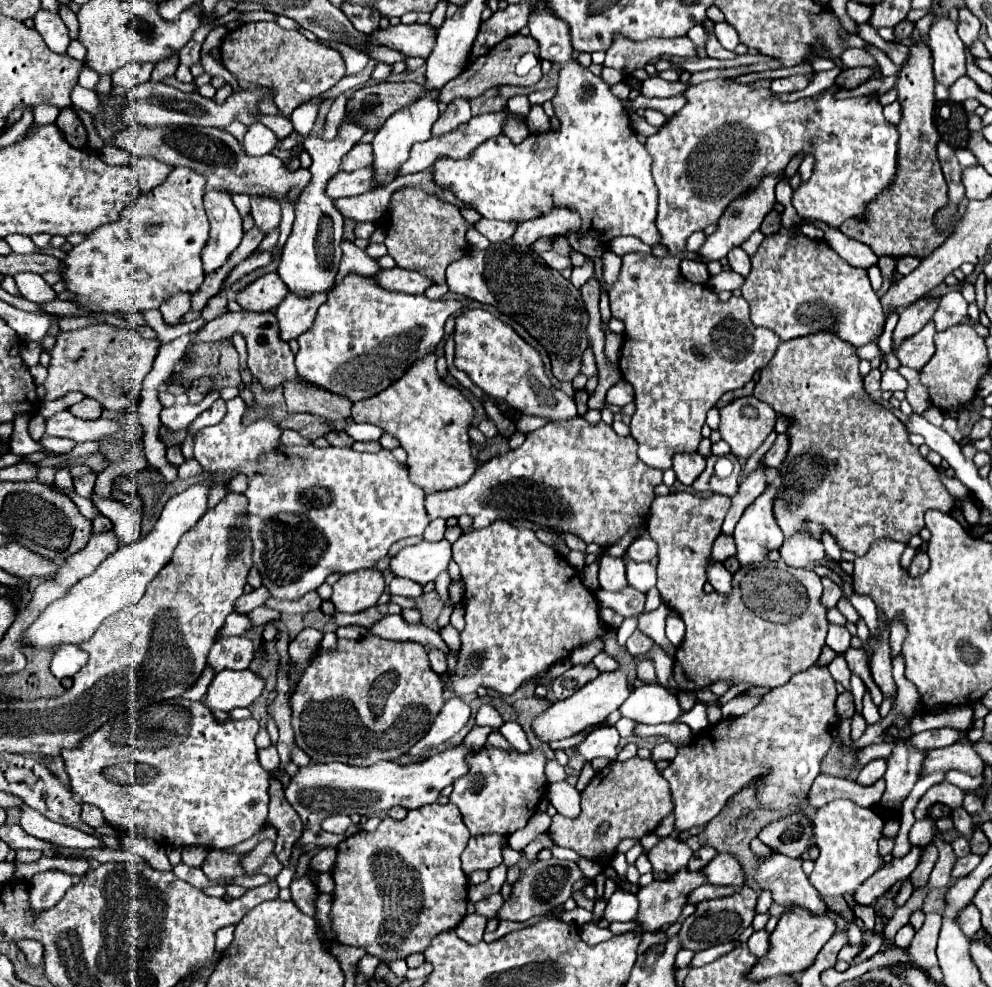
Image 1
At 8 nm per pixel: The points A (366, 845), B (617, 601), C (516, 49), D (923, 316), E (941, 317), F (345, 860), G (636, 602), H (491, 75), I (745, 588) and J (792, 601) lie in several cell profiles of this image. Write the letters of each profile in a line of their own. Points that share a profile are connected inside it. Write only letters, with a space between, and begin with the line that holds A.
A F
B G
C H
D
E
I J

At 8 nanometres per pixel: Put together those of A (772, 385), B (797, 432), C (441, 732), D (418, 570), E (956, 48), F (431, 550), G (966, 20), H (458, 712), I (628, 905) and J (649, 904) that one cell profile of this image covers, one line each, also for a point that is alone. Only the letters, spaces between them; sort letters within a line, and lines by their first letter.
A B
C H
D F
E
G
I
J

